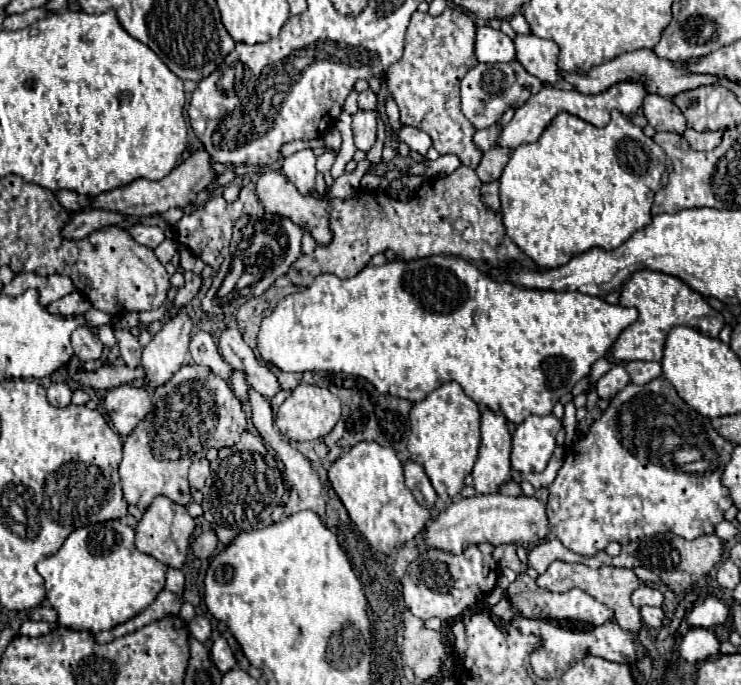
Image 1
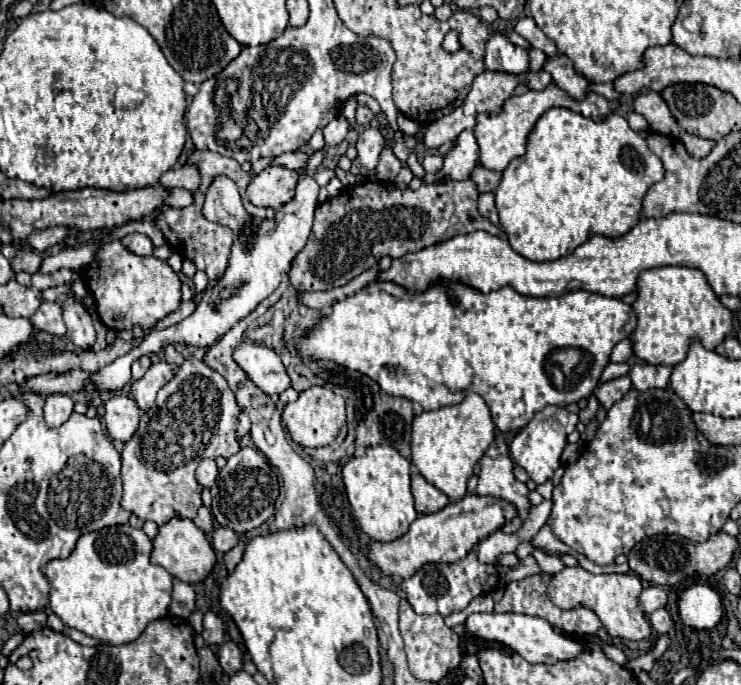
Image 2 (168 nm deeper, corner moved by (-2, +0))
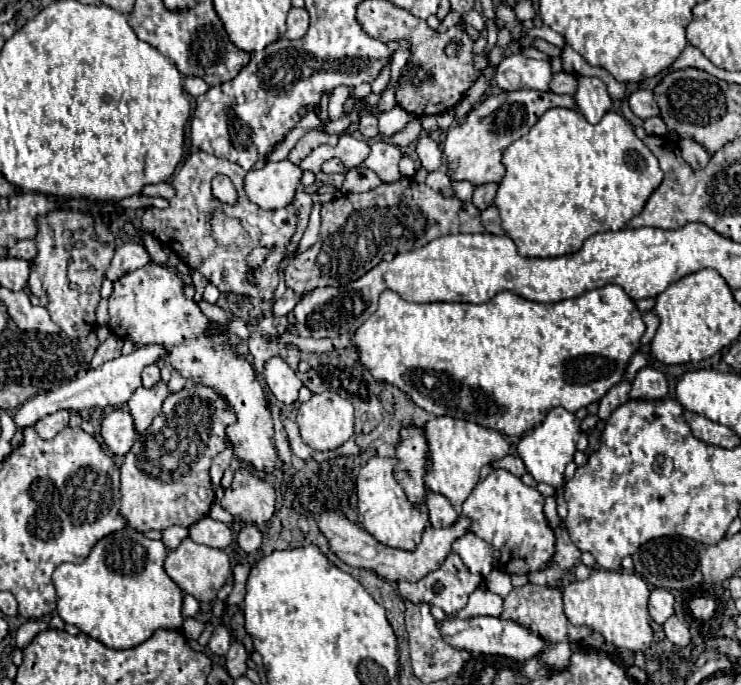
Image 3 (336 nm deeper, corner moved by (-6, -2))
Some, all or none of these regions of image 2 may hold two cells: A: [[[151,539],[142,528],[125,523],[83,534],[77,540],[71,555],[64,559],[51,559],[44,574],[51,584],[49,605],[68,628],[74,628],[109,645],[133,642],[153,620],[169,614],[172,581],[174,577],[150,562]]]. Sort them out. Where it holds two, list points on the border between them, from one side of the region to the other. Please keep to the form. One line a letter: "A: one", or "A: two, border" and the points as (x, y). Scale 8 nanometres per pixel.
A: one

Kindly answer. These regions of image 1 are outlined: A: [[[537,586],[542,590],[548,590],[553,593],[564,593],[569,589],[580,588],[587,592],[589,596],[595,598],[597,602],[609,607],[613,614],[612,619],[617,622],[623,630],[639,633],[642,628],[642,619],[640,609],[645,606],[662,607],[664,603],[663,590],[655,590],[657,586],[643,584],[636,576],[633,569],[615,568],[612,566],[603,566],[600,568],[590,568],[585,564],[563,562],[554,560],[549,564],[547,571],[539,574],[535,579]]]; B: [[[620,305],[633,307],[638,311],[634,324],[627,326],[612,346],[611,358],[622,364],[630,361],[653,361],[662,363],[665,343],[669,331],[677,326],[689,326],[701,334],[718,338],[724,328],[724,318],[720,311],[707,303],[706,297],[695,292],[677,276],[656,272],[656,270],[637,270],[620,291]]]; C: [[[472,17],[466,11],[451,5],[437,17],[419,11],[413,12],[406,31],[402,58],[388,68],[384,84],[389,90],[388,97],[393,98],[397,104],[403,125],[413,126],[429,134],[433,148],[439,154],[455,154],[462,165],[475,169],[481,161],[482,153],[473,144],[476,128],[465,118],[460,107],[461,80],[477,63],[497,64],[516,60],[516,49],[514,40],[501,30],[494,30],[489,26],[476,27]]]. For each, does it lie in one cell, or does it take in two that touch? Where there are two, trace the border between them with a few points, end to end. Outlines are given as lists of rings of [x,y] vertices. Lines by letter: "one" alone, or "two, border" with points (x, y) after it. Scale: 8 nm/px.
A: two, border (641, 582), (630, 595), (631, 602), (639, 609)
B: one
C: two, border (476, 27), (474, 53), (478, 62)

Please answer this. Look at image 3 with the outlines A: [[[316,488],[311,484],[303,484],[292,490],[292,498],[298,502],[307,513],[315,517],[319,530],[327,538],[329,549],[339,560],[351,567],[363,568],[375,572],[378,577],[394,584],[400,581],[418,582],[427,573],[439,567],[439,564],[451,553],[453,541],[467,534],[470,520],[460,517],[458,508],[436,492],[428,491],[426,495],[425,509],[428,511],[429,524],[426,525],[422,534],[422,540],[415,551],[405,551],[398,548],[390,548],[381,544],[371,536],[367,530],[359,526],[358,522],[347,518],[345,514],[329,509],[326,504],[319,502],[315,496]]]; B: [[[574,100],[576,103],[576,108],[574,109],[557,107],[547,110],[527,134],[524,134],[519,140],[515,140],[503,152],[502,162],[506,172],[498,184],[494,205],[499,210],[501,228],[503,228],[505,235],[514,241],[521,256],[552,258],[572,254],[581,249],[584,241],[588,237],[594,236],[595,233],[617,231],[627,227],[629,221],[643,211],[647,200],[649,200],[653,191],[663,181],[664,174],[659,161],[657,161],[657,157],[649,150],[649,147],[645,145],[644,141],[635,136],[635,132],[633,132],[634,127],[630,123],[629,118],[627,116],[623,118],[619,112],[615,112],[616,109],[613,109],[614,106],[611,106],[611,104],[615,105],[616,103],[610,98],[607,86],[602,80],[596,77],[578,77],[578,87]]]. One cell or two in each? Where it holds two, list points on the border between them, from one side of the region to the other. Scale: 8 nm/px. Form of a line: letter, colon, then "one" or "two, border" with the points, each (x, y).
A: two, border (460, 517), (446, 527), (437, 528), (429, 524)
B: two, border (576, 107), (588, 121), (594, 124), (610, 109), (613, 109)

